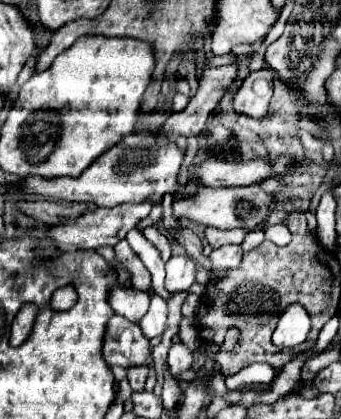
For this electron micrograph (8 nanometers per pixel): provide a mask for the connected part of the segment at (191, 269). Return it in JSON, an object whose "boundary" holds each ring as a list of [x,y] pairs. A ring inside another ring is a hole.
{"boundary":[[[171,256],[165,264],[167,278],[165,278],[165,290],[177,292],[177,290],[189,290],[195,282],[195,264],[191,256]]]}

